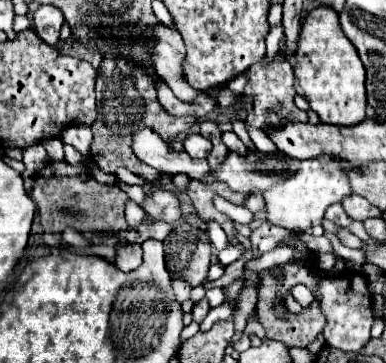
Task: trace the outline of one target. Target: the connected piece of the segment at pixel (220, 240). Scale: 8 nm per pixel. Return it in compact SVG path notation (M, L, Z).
M207 221L209 230L207 232L211 244L218 250L221 251L224 247L230 243L228 236L221 228L220 224L216 221Z

